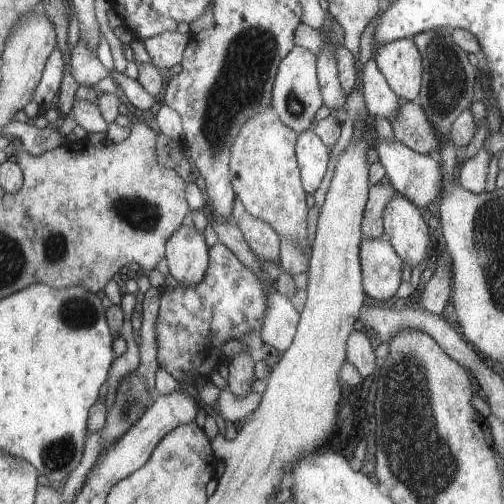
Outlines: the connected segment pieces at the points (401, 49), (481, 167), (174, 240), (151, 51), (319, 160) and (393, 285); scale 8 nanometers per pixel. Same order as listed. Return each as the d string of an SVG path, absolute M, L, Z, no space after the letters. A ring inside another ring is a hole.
M398 39L380 45L374 58L384 78L396 96L402 100L414 100L423 82L423 54L413 39Z
M482 145L480 152L472 156L460 165L458 182L466 190L474 194L484 192L486 186L486 175L488 174L488 164L492 162L492 152Z
M184 223L167 242L167 264L170 283L196 286L202 282L208 270L208 248L204 234L193 223Z
M167 31L144 40L145 50L158 70L167 71L181 62L190 38L188 33Z
M307 130L299 133L295 152L298 155L303 186L308 194L312 194L326 174L330 150L313 130Z
M385 237L363 238L360 246L363 288L371 300L382 303L398 292L404 259Z

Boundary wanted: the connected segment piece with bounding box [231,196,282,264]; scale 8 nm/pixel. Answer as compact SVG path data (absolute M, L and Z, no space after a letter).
M236 196L235 206L232 208L232 221L242 231L248 246L256 253L258 258L280 264L280 234L272 230L272 226L260 218L248 214L243 202Z

